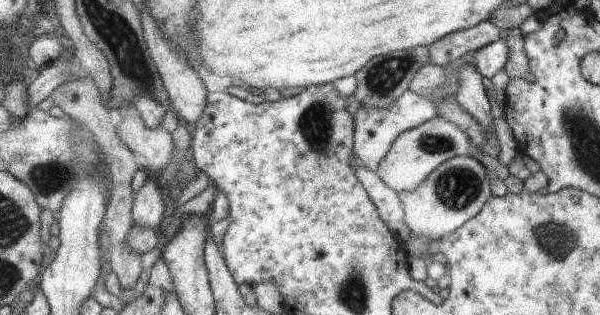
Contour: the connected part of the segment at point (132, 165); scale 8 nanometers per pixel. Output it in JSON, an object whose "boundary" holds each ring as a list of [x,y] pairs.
{"boundary":[[[93,76],[62,84],[57,88],[57,91],[52,93],[51,98],[57,106],[60,106],[73,119],[85,123],[103,150],[107,165],[109,165],[109,171],[111,171],[111,179],[113,179],[113,192],[104,221],[110,236],[111,265],[113,271],[119,277],[123,289],[137,287],[137,283],[141,281],[141,275],[145,273],[145,267],[143,267],[143,257],[135,249],[131,249],[129,235],[131,235],[131,229],[135,227],[134,203],[136,192],[133,191],[133,179],[135,179],[141,164],[137,163],[137,157],[131,153],[131,149],[117,135],[115,124],[111,121],[113,113],[106,106],[102,98],[102,91]]]}

